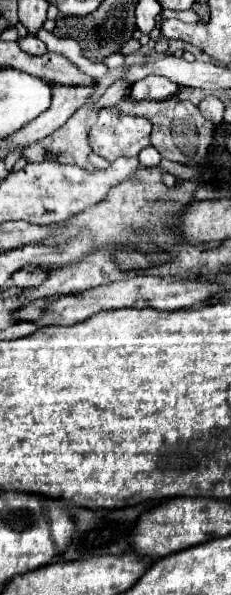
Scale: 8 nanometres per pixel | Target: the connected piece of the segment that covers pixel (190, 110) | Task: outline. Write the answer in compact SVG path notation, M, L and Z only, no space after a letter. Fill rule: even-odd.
M124 99L118 105L110 107L114 111L124 111L124 113L132 113L132 115L142 115L146 119L152 121L154 129L152 129L152 147L170 161L182 163L182 165L197 166L203 163L209 148L213 144L210 133L214 131L214 125L208 123L200 109L196 105L192 105L190 101L178 101L178 99L166 99L166 101L132 101L132 99ZM196 139L199 146L196 151Z

